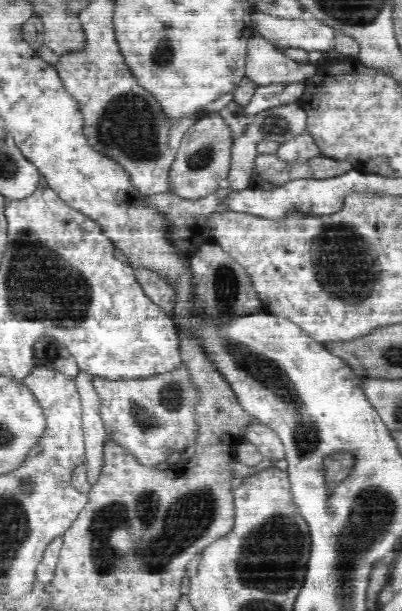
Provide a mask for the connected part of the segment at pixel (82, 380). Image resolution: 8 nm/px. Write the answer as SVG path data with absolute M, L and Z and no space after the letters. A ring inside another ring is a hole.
M81 371L75 380L81 398L81 419L85 446L84 466L87 469L87 481L93 485L98 481L100 472L105 466L106 448L109 441L104 419L102 419L100 397L91 378L92 376Z

